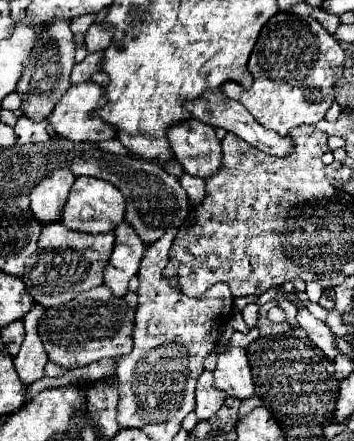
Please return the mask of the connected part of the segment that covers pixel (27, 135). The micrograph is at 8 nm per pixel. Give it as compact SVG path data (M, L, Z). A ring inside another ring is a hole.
M20 116L16 126L16 142L18 144L28 144L28 142L48 142L50 136L46 132L46 120L34 122L28 116Z

